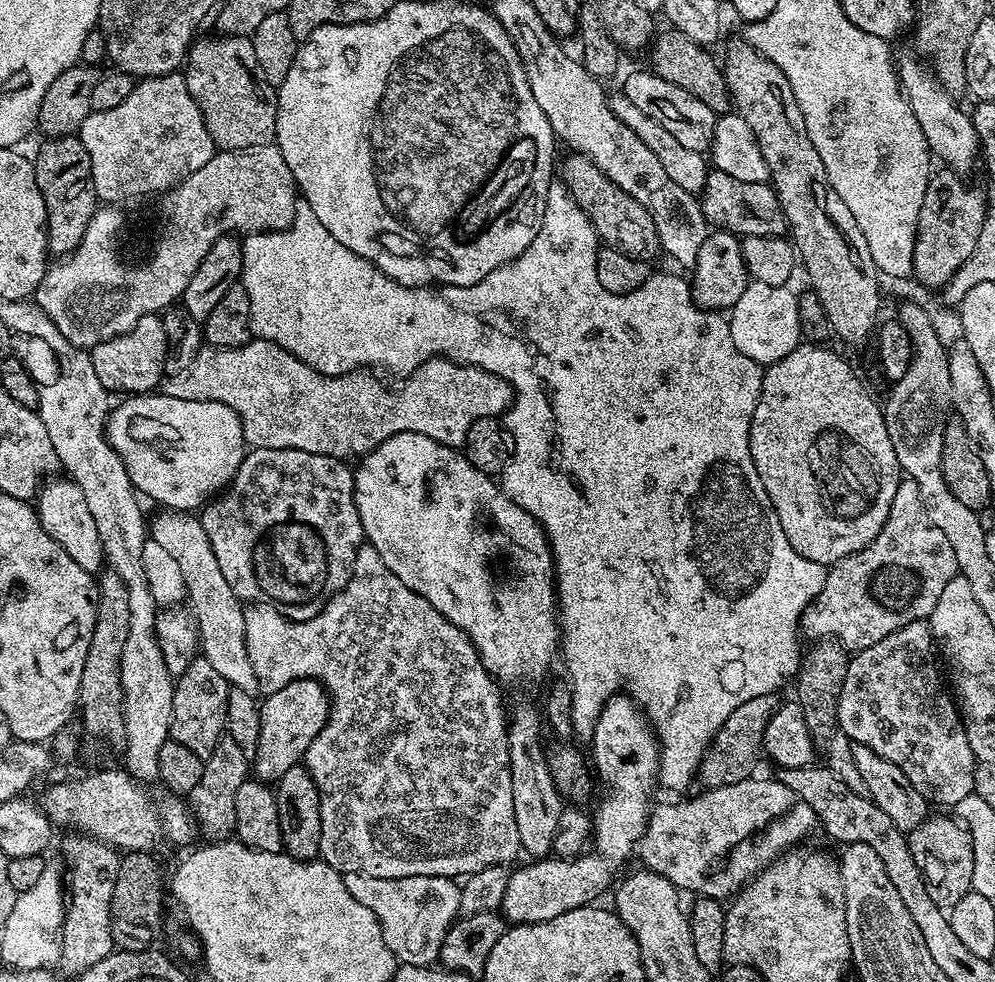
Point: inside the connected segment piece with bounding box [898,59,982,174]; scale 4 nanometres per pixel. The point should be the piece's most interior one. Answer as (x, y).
(951, 138)

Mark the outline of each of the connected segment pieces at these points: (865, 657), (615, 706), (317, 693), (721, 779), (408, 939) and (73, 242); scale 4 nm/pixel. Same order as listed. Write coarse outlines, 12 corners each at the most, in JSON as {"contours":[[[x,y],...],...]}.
{"contours":[[[928,620],[855,653],[836,722],[933,805],[978,761]],[[631,696],[600,709],[596,852],[509,875],[509,925],[589,907],[633,859],[654,807],[660,742]],[[295,680],[263,697],[255,779],[303,761],[328,721],[328,692]],[[777,693],[742,702],[698,769],[705,789],[753,779]],[[450,876],[370,878],[346,890],[400,964],[435,965],[460,916]],[[79,135],[34,156],[48,215],[48,251],[63,258],[97,210]]]}

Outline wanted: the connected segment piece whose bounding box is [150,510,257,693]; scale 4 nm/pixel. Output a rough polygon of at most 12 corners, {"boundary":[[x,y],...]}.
{"boundary":[[151,517],[182,569],[202,659],[255,693],[245,605],[199,519]]}

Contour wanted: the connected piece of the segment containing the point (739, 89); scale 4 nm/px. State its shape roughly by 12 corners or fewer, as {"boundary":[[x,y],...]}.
{"boundary":[[753,44],[722,67],[835,339],[869,343],[882,280]]}

